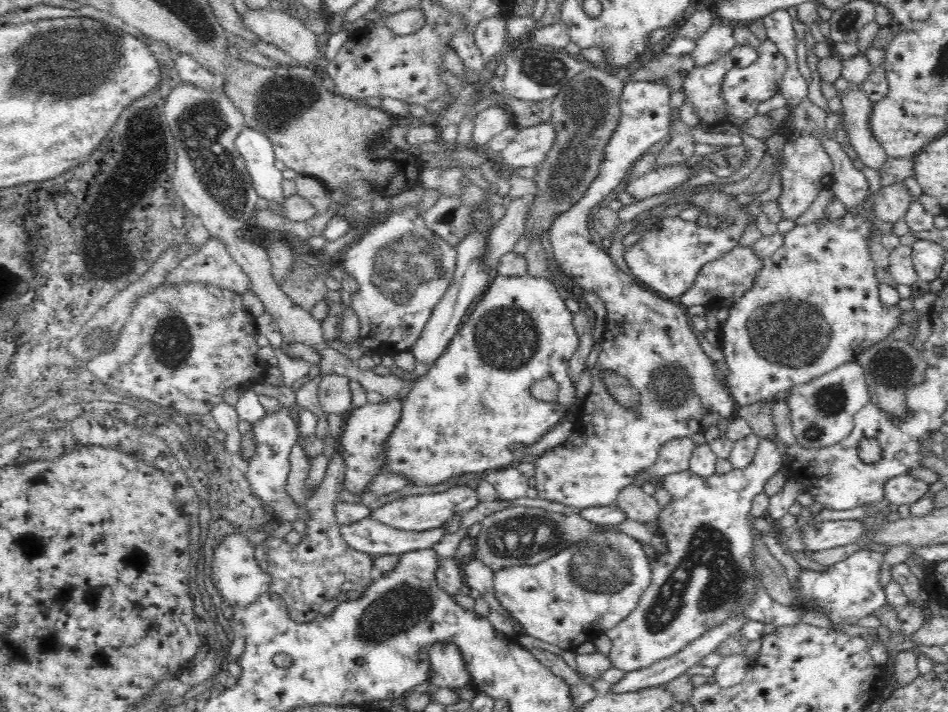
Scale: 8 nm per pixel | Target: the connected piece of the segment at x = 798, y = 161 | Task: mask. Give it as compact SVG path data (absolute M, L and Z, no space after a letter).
M812 135L788 137L782 155L784 162L780 172L782 194L777 200L782 218L794 220L810 208L822 188L830 188L833 183L833 162L819 138Z

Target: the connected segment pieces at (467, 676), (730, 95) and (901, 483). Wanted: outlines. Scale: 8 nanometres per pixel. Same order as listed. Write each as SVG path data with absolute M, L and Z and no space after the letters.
M452 641L435 642L428 652L428 658L430 659L428 678L438 688L455 689L471 684L472 673L468 671L458 645Z
M768 38L760 44L757 51L758 60L754 64L746 66L746 68L731 68L724 77L722 84L724 106L722 107L726 107L726 111L728 111L726 118L736 116L748 120L757 115L758 104L766 102L766 100L780 92L781 80L788 64L786 57L780 53L776 44Z
M910 475L896 476L885 485L885 497L888 502L902 506L914 504L928 492L929 485L924 480L912 478Z

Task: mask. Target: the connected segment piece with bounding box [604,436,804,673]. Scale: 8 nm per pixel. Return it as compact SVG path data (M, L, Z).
M774 436L760 438L754 461L743 470L734 469L710 477L700 477L684 470L659 480L657 485L672 495L672 502L660 506L658 514L658 533L666 538L668 552L657 554L657 560L651 562L652 584L644 590L639 606L623 622L604 632L612 641L607 656L612 667L626 673L648 668L650 664L680 652L694 639L726 622L730 616L744 616L764 624L772 623L776 627L801 623L803 610L776 602L766 592L762 582L757 580L758 572L753 565L752 525L748 520L751 504L756 495L764 492L766 482L778 476L783 465L783 458L773 439Z

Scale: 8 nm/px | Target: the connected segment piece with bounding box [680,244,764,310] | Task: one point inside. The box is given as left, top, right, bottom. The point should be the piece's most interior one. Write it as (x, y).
(720, 282)

